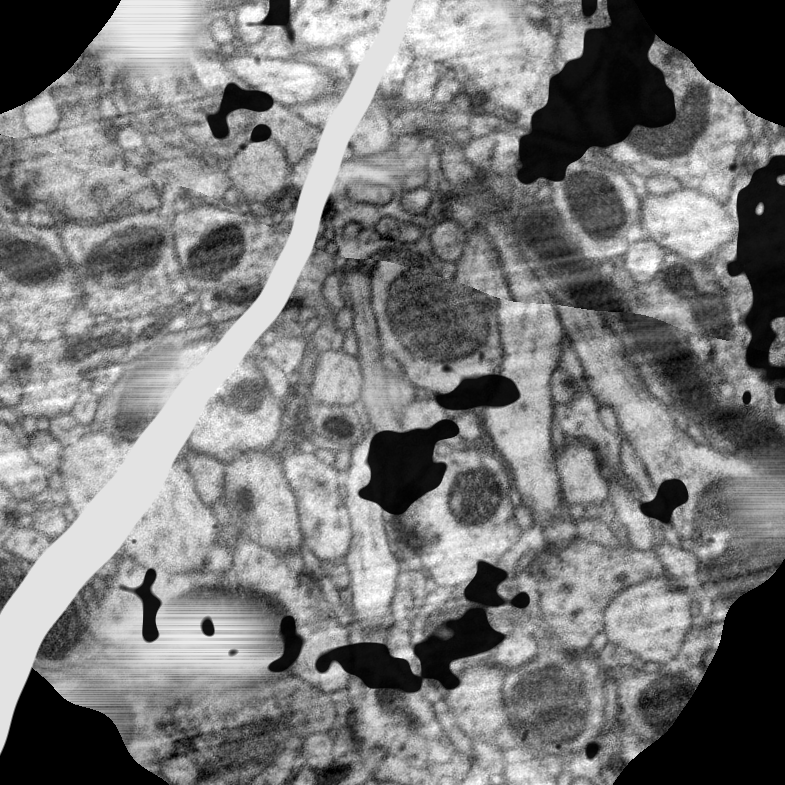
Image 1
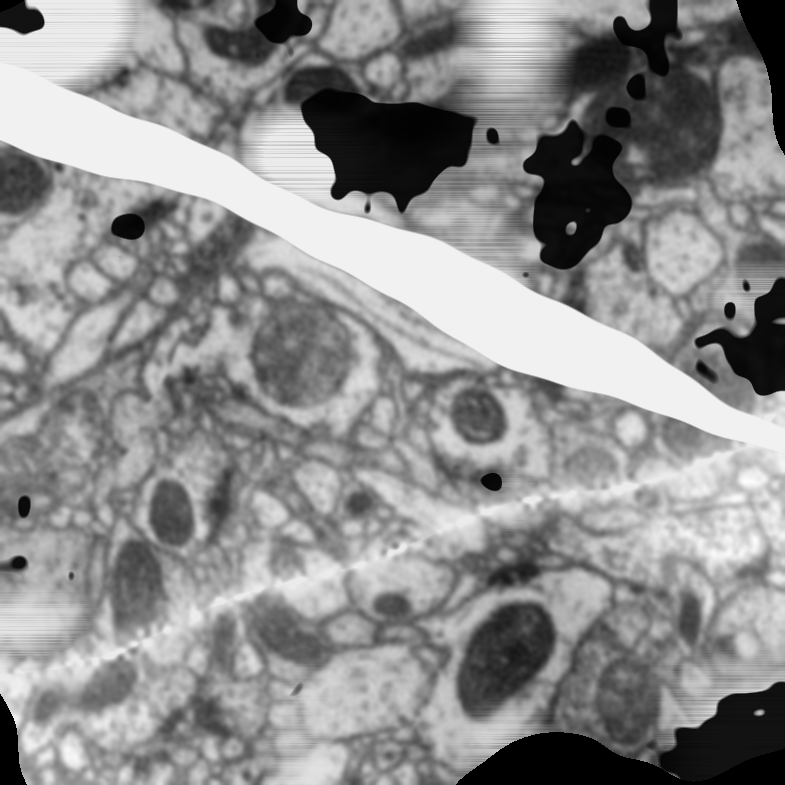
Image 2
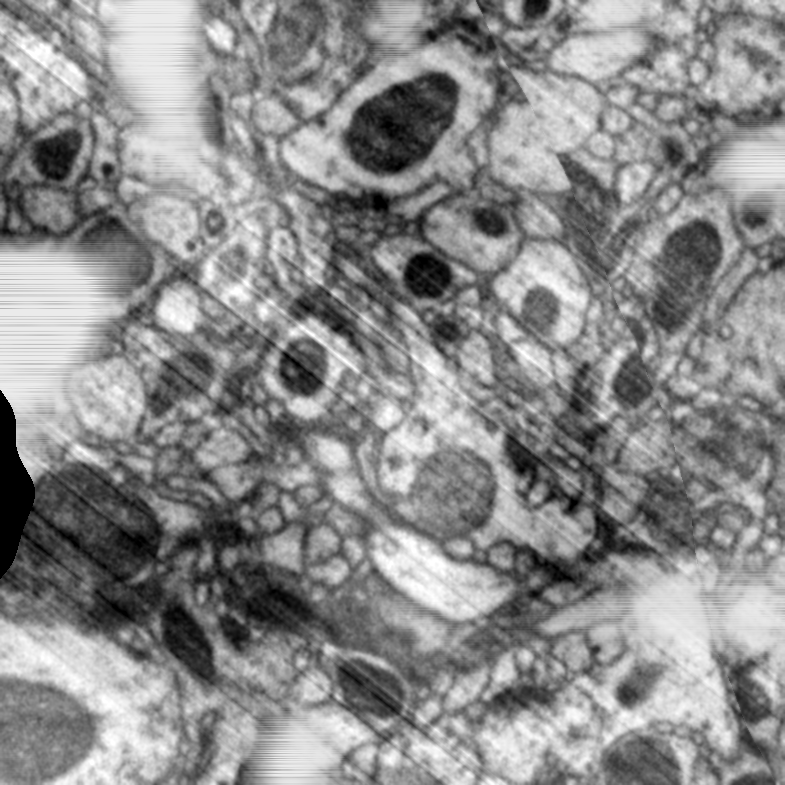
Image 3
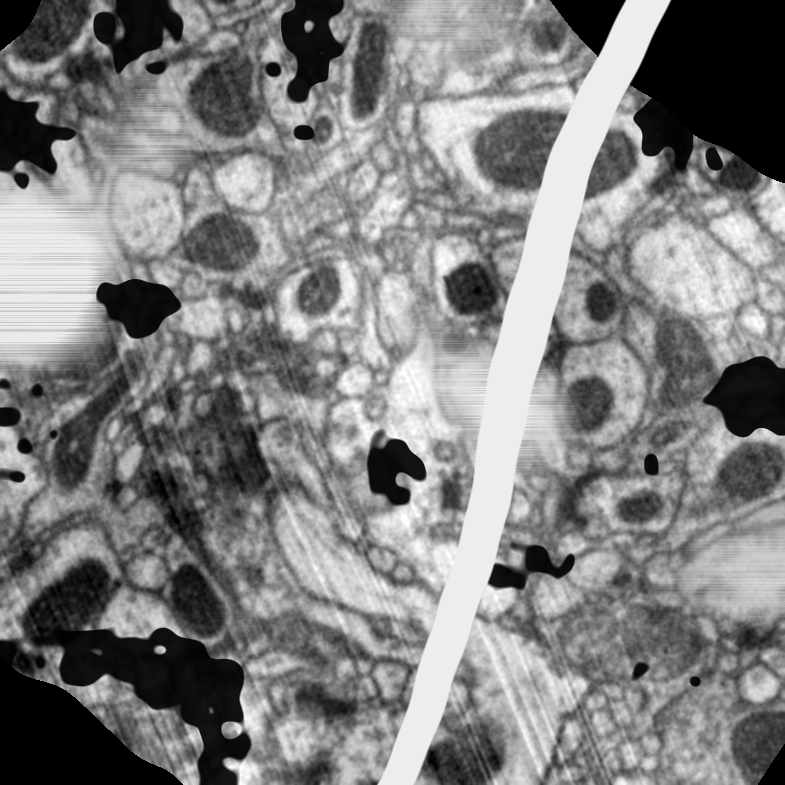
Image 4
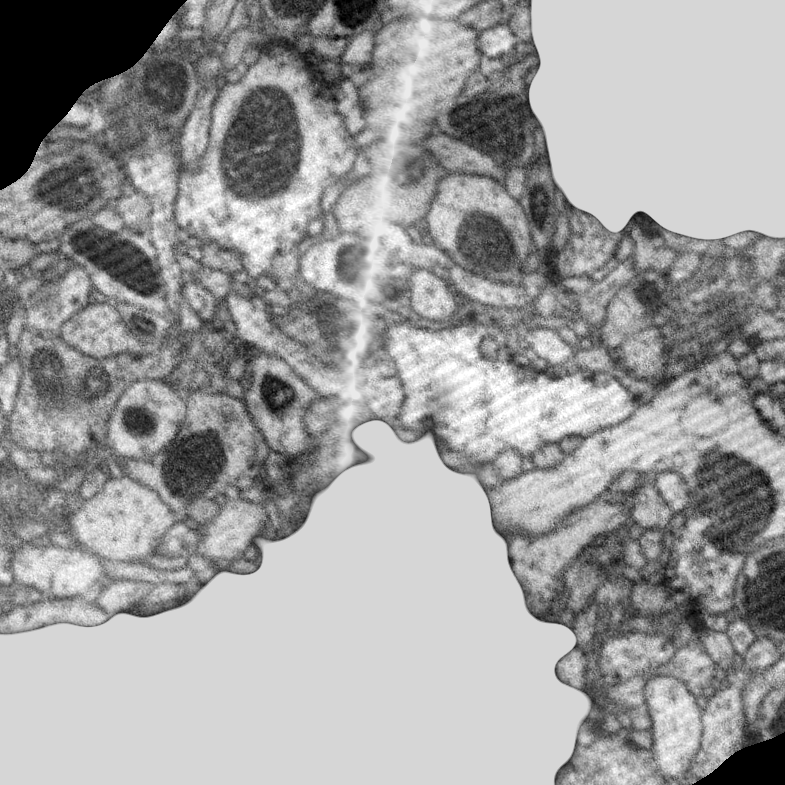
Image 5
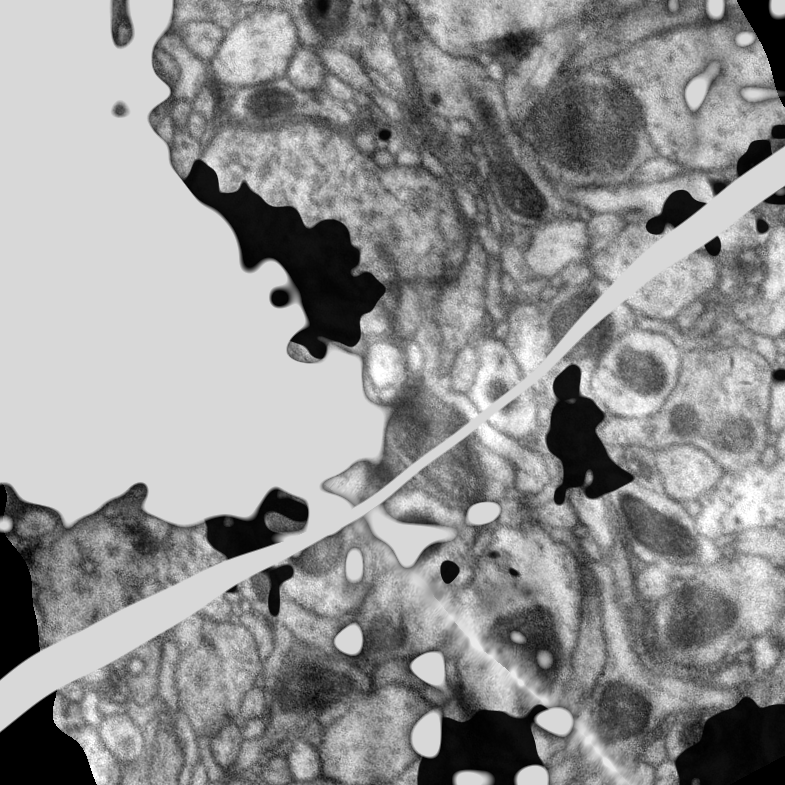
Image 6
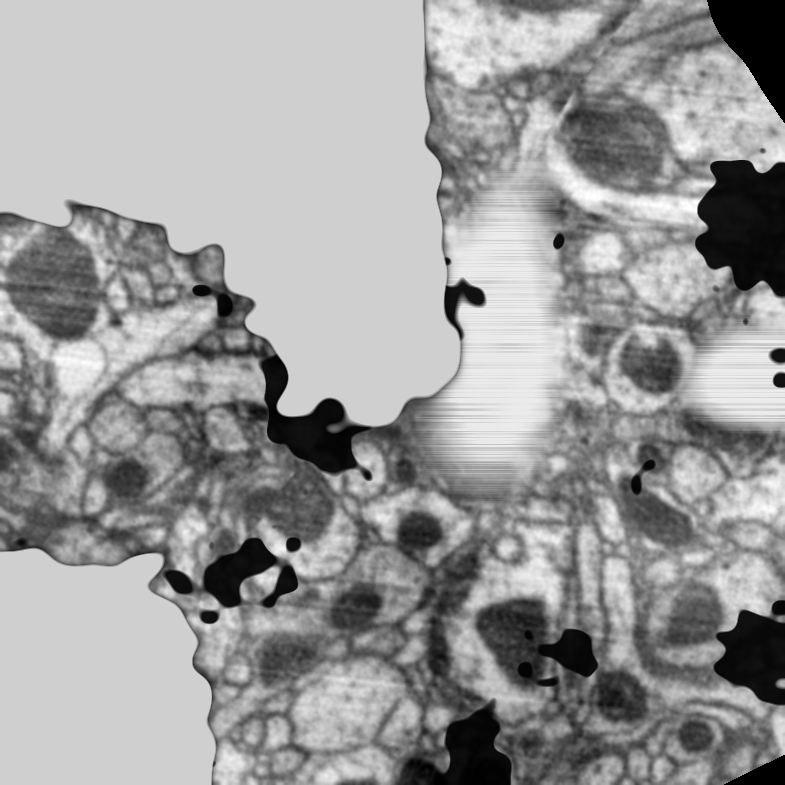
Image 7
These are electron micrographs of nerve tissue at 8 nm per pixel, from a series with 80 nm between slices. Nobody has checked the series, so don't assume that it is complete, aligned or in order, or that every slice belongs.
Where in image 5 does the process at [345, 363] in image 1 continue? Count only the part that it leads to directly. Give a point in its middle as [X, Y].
[432, 298]

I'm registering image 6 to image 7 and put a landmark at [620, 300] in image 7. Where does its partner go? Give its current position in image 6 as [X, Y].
[596, 290]

